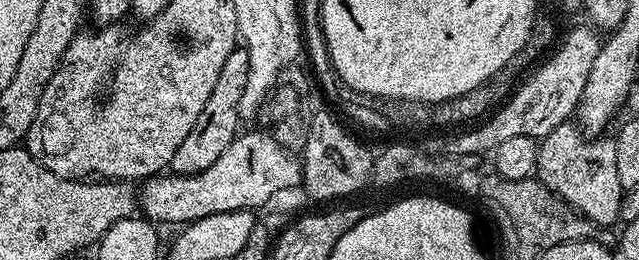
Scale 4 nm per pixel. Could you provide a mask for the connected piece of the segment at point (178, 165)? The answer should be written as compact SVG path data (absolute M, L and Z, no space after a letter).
M236 48L224 60L224 69L216 79L212 88L212 96L208 96L208 103L200 112L199 119L188 132L187 138L176 148L176 153L170 161L169 167L176 174L198 174L212 166L212 160L224 152L224 148L237 137L241 123L239 116L240 96L244 96L244 84L248 84L248 52L245 48Z

